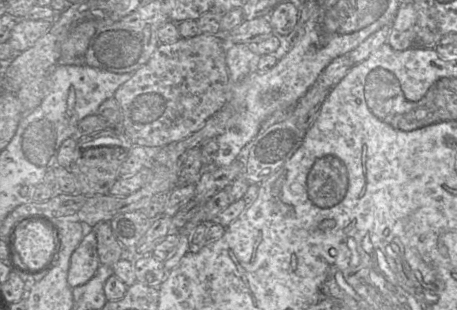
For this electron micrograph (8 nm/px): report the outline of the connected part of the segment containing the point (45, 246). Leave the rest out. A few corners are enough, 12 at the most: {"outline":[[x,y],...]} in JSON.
{"outline":[[37,221],[22,224],[12,240],[22,264],[48,261],[52,232]]}

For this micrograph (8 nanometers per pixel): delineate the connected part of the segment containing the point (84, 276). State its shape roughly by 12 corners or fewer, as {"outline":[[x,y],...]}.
{"outline":[[87,229],[70,258],[71,288],[88,282],[100,266],[97,240]]}

